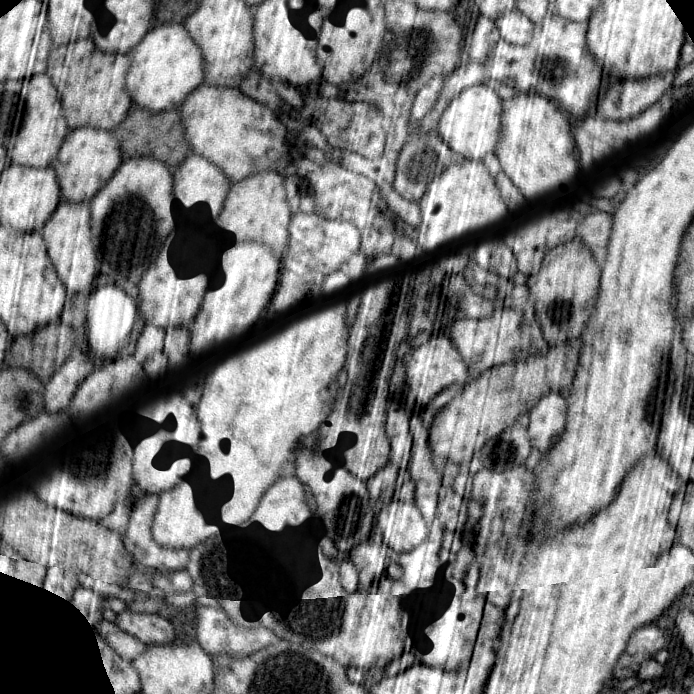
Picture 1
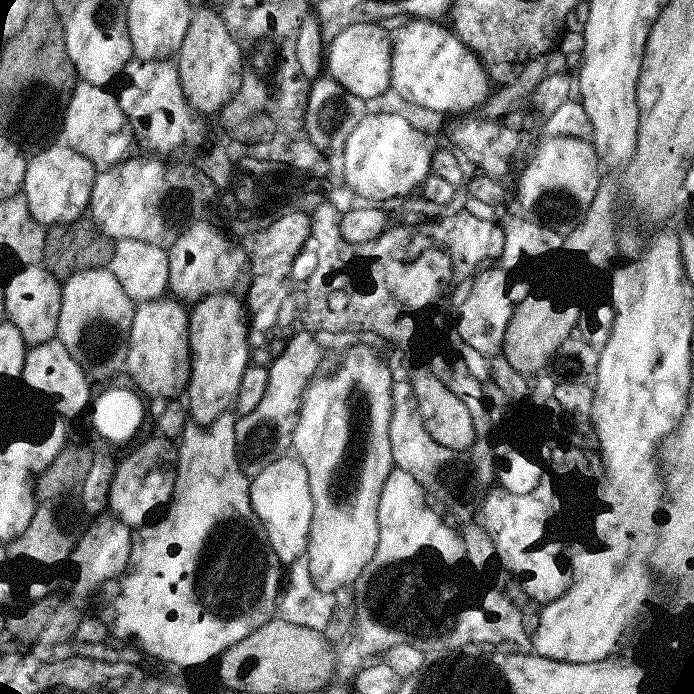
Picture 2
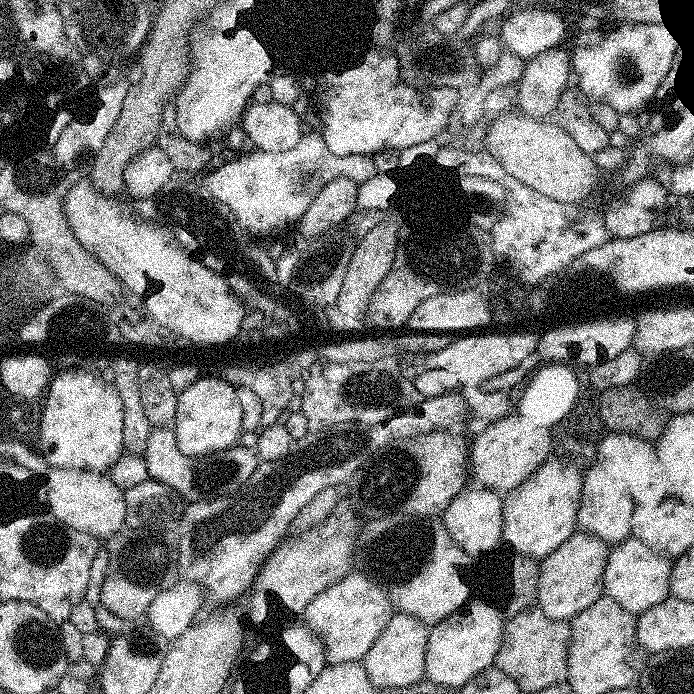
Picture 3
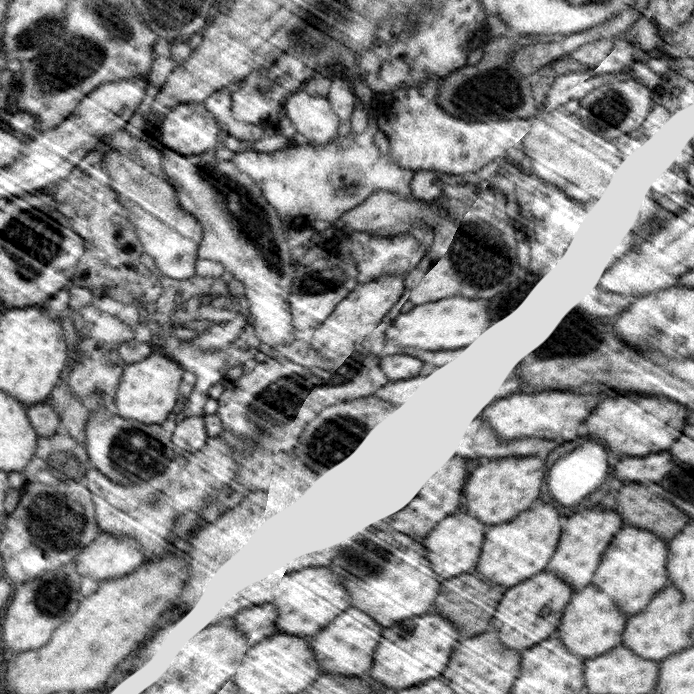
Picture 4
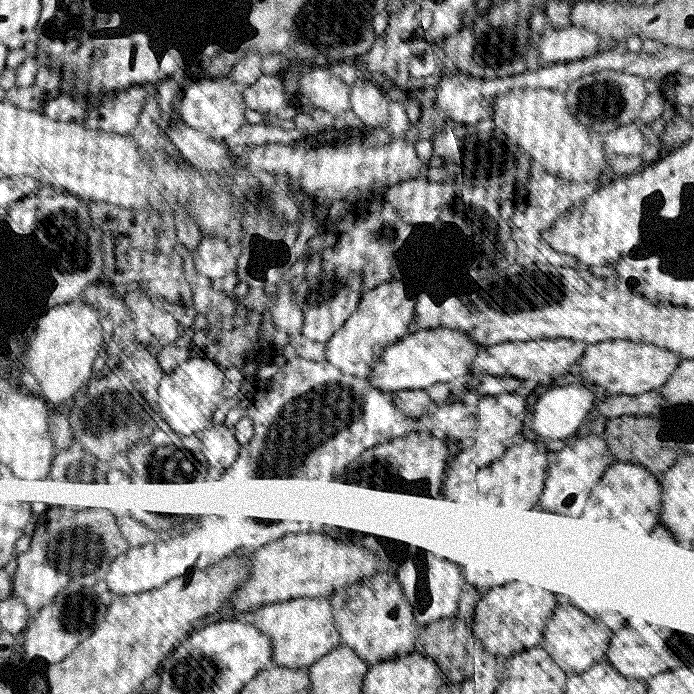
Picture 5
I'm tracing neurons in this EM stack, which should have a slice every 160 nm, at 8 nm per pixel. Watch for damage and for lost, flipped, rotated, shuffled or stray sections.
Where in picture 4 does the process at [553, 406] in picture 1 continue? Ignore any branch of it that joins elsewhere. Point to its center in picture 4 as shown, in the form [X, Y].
[190, 129]

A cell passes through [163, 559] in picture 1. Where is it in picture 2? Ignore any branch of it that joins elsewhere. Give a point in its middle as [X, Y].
[303, 604]

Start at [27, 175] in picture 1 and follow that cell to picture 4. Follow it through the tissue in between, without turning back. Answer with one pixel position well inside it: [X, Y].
[591, 625]

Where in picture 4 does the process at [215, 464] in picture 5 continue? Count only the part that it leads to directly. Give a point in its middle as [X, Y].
[190, 434]

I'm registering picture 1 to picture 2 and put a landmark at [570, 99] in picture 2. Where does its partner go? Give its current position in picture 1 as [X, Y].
[615, 195]

